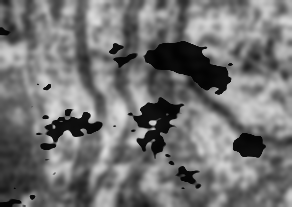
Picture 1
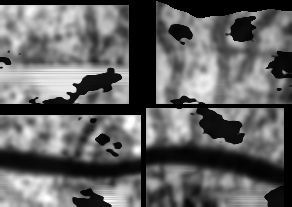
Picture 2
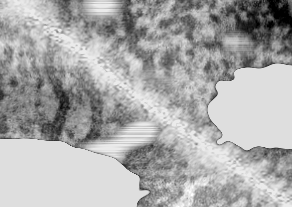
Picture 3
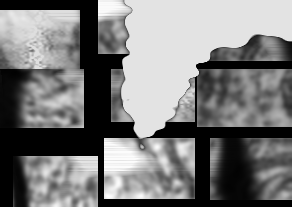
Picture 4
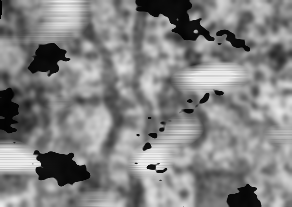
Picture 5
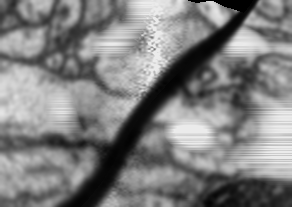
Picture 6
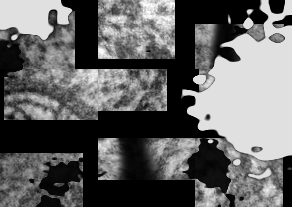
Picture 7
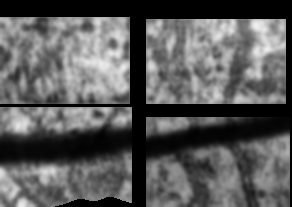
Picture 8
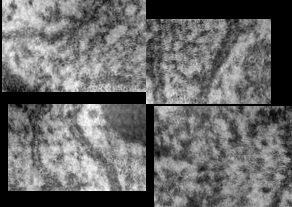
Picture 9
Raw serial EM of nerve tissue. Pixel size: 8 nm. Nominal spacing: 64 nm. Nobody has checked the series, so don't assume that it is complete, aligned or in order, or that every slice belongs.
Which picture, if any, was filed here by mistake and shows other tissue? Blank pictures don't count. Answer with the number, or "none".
6

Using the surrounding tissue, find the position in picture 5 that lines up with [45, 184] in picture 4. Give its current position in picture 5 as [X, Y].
[281, 16]

